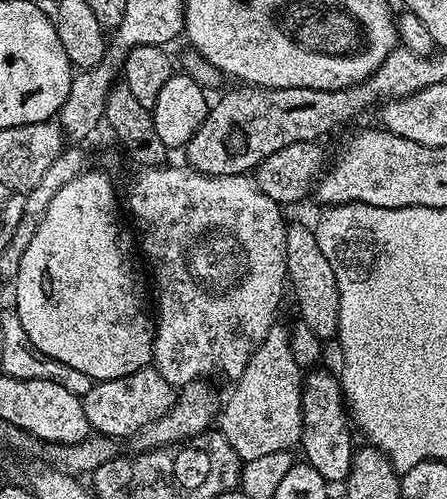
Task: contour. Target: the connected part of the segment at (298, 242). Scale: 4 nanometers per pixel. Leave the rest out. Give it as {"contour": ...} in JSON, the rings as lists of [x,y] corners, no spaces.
{"contour":[[[304,223],[287,224],[286,233],[286,276],[290,284],[290,295],[296,298],[298,318],[306,321],[310,329],[322,341],[336,339],[338,329],[338,277],[334,277],[334,269],[330,269],[330,261],[326,261],[326,253],[318,249],[315,230]]]}

